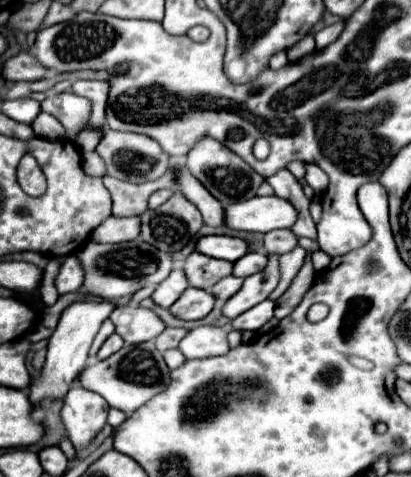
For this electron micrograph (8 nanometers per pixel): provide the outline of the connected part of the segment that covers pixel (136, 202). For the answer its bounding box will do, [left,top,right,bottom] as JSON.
[104,171,176,217]

